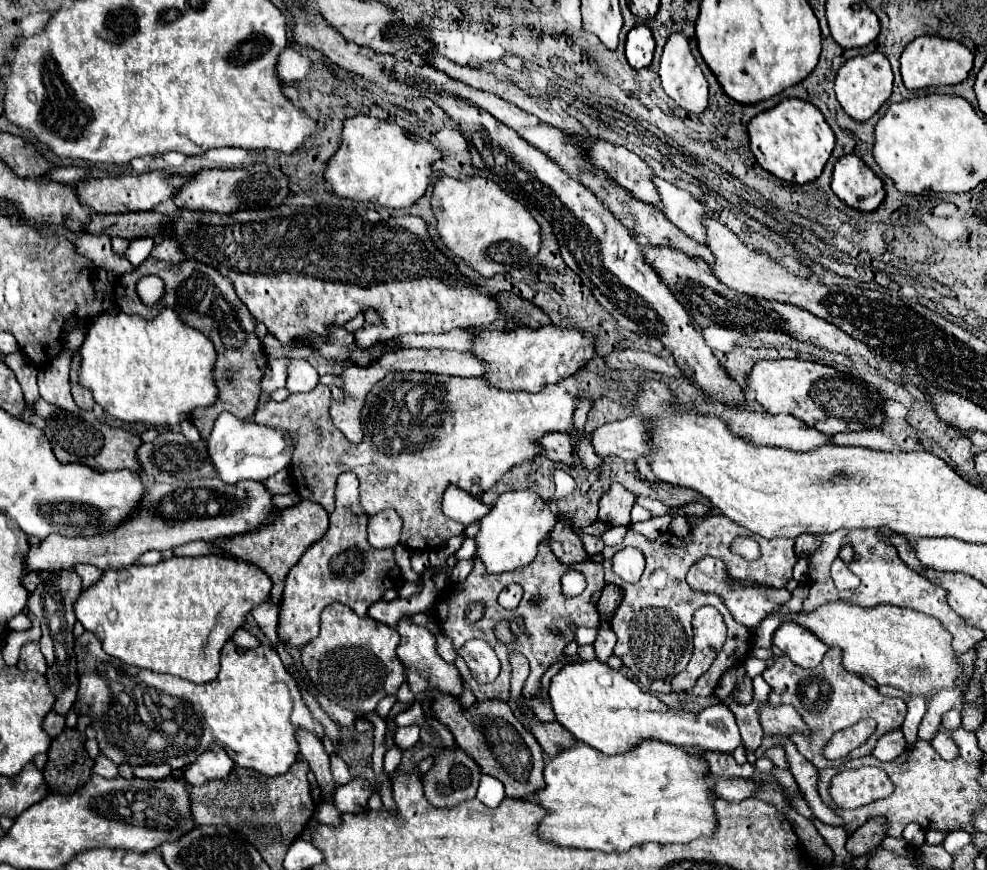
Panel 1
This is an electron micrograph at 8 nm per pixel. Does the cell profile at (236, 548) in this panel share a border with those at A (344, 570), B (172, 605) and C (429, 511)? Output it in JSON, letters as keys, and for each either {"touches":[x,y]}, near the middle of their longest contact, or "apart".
{"A":{"touches":[300,558]},"B":{"touches":[262,571]},"C":{"touches":[317,503]}}

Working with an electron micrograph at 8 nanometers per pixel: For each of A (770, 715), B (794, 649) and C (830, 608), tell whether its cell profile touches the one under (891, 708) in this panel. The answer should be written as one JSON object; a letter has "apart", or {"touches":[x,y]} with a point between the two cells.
{"A":{"touches":[798,713]},"B":{"touches":[817,665]},"C":{"touches":[842,664]}}

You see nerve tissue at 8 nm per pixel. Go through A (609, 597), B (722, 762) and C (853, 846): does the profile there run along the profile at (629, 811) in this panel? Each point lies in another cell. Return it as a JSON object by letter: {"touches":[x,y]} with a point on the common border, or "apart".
{"A":"apart","B":{"touches":[706,763]},"C":"apart"}

